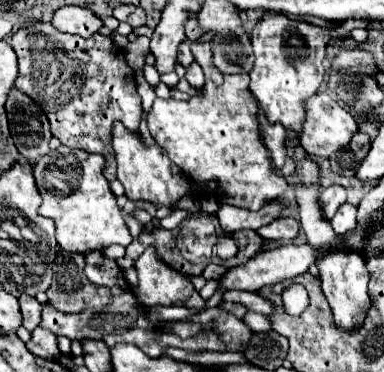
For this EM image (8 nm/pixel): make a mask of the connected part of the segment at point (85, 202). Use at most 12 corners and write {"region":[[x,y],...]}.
{"region":[[100,154],[34,164],[38,212],[70,254],[132,242]]}

